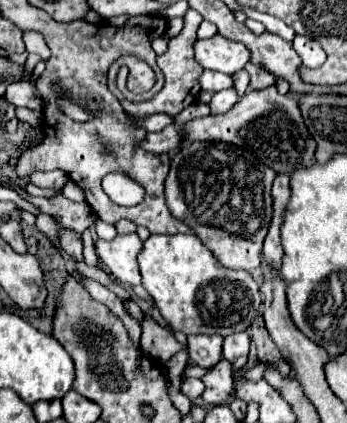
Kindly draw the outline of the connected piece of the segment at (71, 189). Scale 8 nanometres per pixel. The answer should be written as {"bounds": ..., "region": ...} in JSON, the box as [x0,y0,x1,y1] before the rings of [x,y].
{"bounds":[62,181,86,201],"region":[[[66,181],[62,195],[64,195],[64,197],[68,197],[70,201],[86,201],[84,191],[82,191],[82,189],[80,189],[76,183],[72,183],[72,181]]]}

